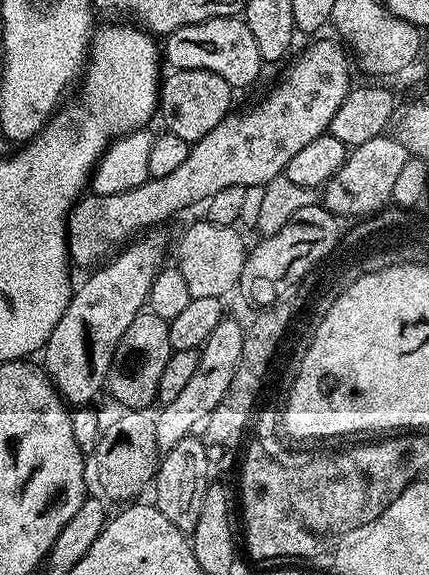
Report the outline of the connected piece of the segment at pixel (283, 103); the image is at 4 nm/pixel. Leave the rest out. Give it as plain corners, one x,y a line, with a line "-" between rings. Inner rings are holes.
334,37
322,38
294,55
295,63
256,106
240,114
227,114
213,132
191,143
185,164
180,164
170,176
148,178
140,186
116,194
84,193
67,218
67,253
72,263
76,267
98,267
101,260
118,251
128,240
140,232
162,227
159,226
162,222
169,221
186,206
206,203
225,188
263,188
282,175
289,160
293,160
301,148
330,131
341,100
353,89
353,62
348,51

